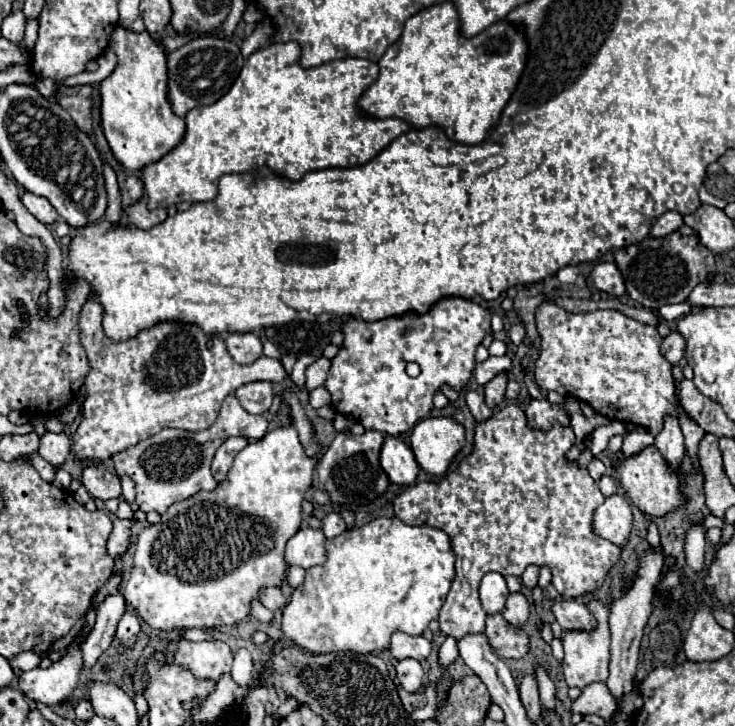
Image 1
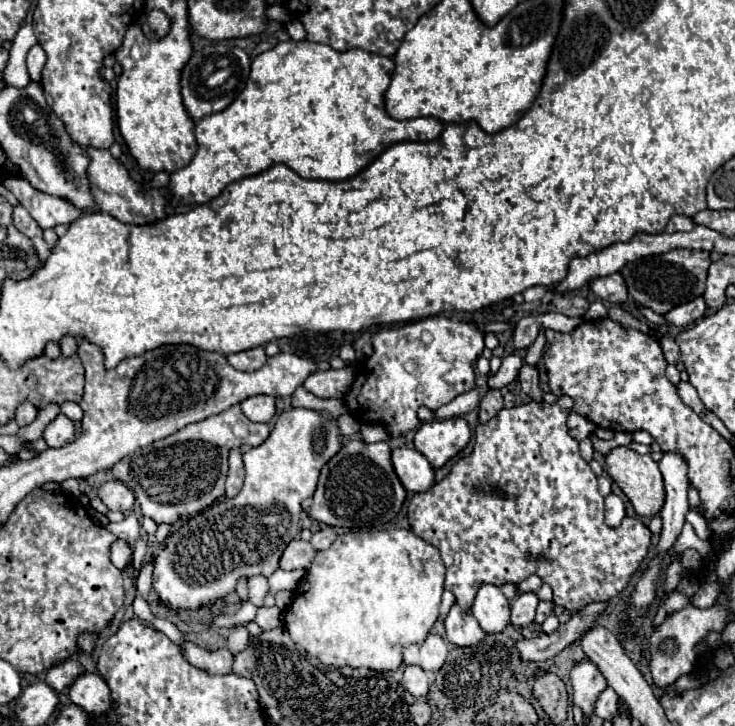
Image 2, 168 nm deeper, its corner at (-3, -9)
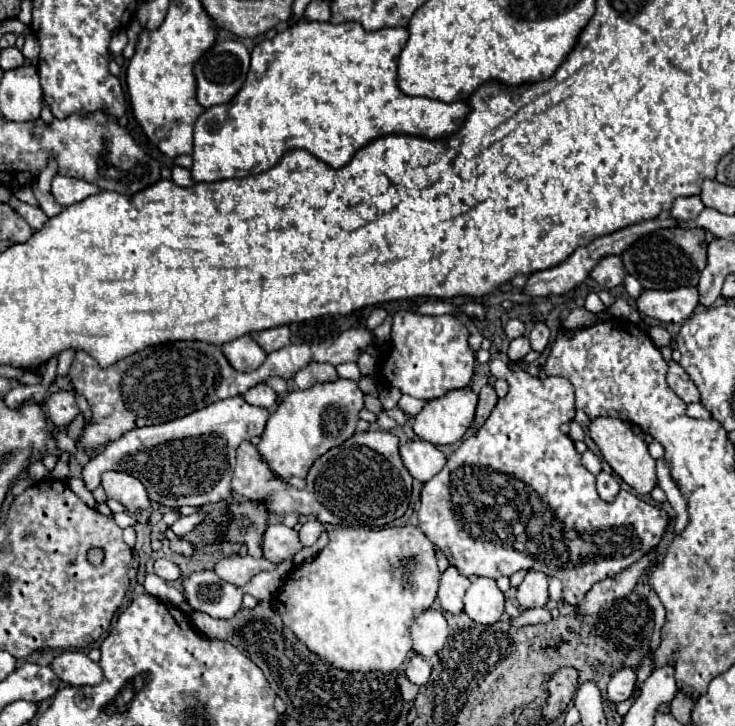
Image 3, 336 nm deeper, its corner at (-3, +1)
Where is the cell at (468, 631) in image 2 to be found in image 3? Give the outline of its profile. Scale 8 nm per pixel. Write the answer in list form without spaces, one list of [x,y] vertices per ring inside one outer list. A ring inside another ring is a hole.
[[[449,565],[441,573],[441,585],[439,585],[439,603],[443,611],[449,613],[461,613],[463,611],[463,595],[471,581],[459,573],[457,567]]]

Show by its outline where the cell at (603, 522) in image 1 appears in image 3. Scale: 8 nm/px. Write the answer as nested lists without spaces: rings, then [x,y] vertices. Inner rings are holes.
[[[601,471],[597,475],[597,491],[599,491],[599,497],[601,499],[613,501],[615,495],[617,495],[617,491],[619,491],[619,483],[617,483],[617,479],[611,473]]]

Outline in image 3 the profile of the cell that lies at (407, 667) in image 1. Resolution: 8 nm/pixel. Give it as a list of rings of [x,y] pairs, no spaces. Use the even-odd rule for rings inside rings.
[[[415,653],[405,663],[405,673],[407,673],[409,681],[413,681],[415,685],[425,685],[429,675],[431,675],[431,667],[429,667],[429,663],[421,655]]]

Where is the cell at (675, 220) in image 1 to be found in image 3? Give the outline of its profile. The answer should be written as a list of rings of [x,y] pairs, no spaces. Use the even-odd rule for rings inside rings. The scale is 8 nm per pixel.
[[[699,195],[679,197],[679,199],[673,203],[671,215],[673,215],[673,219],[677,219],[677,221],[693,221],[693,217],[697,217],[703,209],[705,209],[705,205],[703,205],[703,201],[701,201]]]

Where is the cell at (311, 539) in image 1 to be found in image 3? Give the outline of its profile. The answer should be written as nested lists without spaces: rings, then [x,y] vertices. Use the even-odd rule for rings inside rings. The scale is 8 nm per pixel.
[[[283,523],[267,525],[267,529],[263,533],[261,549],[263,549],[263,557],[267,561],[279,563],[283,559],[293,557],[301,549],[299,535],[297,535],[297,531],[285,527]]]

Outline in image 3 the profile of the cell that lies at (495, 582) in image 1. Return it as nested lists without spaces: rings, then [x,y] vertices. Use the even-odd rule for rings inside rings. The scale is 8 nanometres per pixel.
[[[471,577],[471,587],[465,593],[465,613],[479,625],[499,621],[505,597],[497,583],[489,577]]]

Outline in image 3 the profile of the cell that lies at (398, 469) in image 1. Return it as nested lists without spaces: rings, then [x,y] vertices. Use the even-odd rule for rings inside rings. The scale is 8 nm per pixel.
[[[415,439],[411,443],[401,445],[401,459],[405,463],[405,467],[409,469],[409,473],[413,475],[413,479],[425,483],[429,479],[433,479],[447,463],[445,453],[427,441]]]

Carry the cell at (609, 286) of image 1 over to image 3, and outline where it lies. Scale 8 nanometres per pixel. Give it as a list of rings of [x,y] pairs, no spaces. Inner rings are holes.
[[[607,255],[603,257],[593,269],[591,269],[591,277],[605,285],[605,287],[617,287],[623,283],[625,279],[625,267],[619,255]]]

